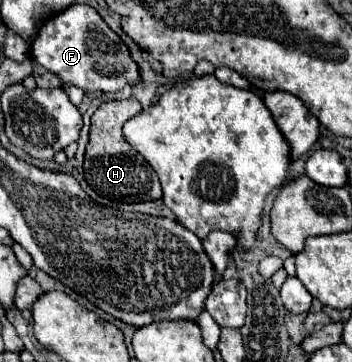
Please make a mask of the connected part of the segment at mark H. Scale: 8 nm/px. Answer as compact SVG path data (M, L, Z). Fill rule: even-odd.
M137 99L127 101L109 101L103 103L91 117L91 131L89 131L89 145L85 153L85 181L89 187L113 201L123 203L139 203L139 201L151 201L161 199L161 185L155 175L155 171L149 167L145 159L135 159L135 151L129 147L129 143L123 139L123 125L127 119L139 115L141 103Z

